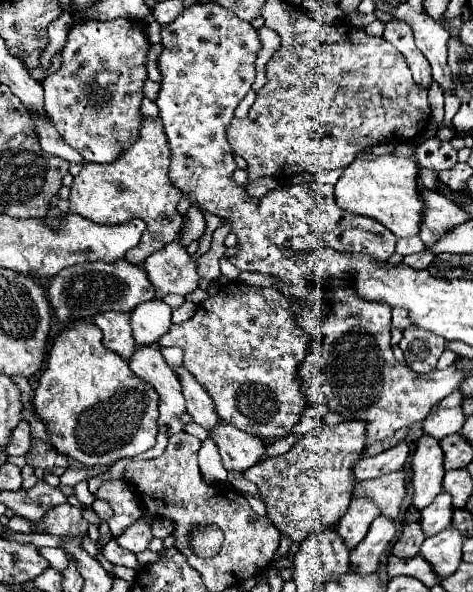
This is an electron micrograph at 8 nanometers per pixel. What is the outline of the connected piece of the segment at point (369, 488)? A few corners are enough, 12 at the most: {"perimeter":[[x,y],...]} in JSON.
{"perimeter":[[404,469],[360,481],[354,495],[370,495],[388,517],[398,517],[406,493]]}

